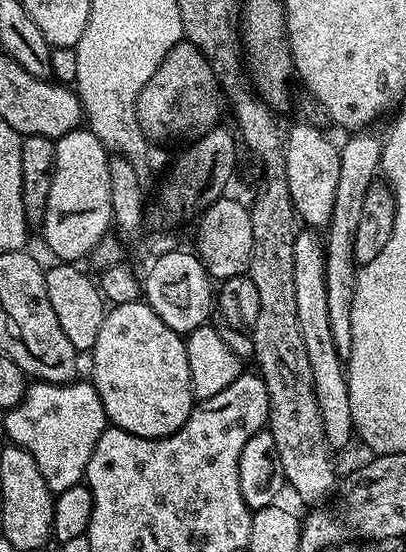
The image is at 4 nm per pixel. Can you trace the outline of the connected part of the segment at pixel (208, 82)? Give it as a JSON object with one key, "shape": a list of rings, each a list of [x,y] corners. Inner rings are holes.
{"shape":[[[181,41],[164,57],[151,79],[144,85],[136,105],[135,115],[139,119],[140,129],[150,141],[155,139],[186,139],[193,141],[200,135],[206,135],[211,127],[219,122],[218,95],[220,99],[220,84],[218,76],[211,69],[209,61],[188,41]]]}

